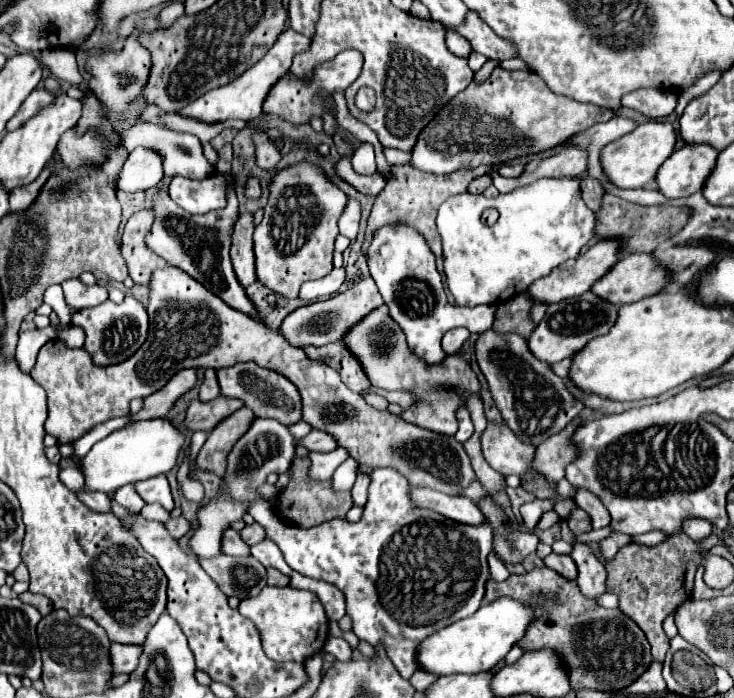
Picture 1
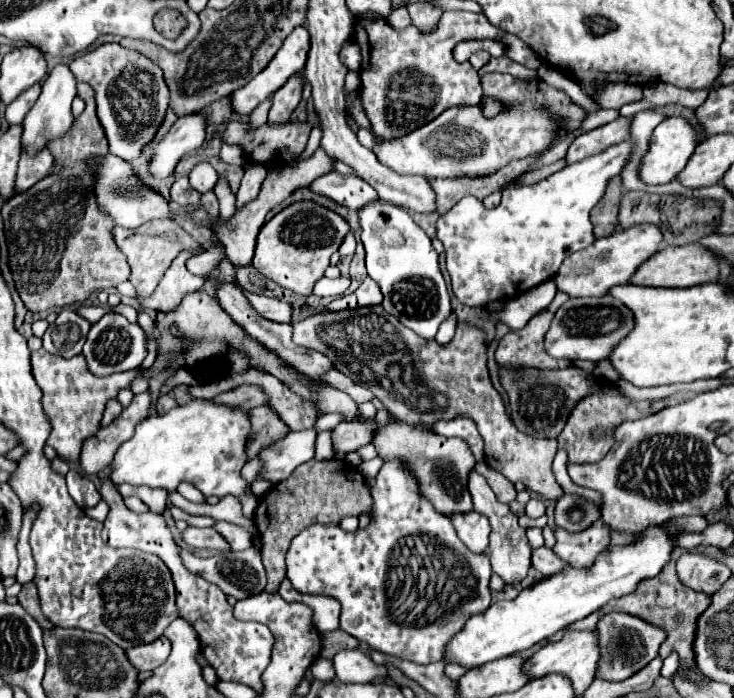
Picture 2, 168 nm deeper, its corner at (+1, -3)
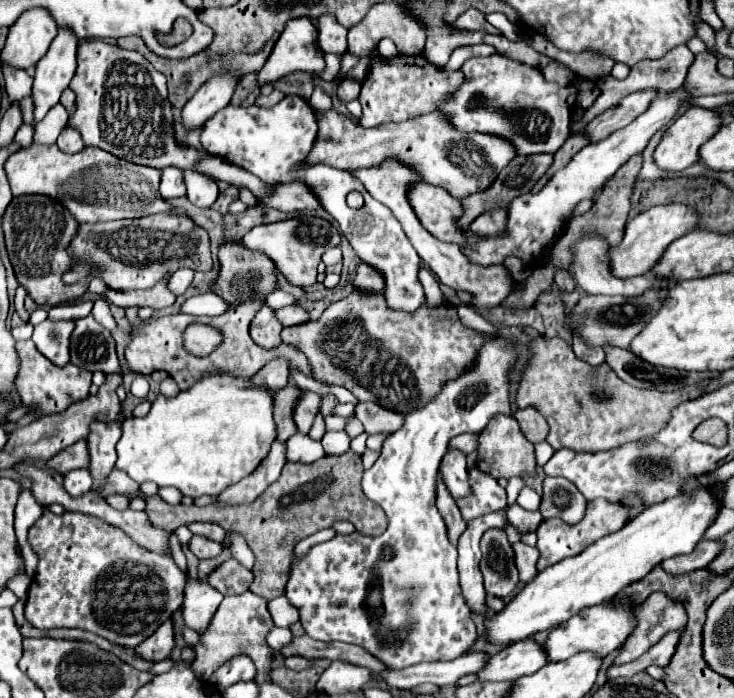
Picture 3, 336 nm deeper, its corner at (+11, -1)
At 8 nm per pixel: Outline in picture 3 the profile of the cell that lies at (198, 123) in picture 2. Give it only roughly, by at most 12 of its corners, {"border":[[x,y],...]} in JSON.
{"border":[[207,80],[181,110],[185,130],[201,128],[225,108],[237,82]]}

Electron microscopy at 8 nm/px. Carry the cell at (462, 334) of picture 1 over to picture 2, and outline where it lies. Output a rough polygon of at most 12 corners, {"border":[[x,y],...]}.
{"border":[[455,312],[443,320],[435,340],[439,344],[451,342],[455,334]]}

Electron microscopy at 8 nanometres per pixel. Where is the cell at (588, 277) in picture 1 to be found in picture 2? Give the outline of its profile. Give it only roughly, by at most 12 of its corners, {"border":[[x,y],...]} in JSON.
{"border":[[639,224],[567,256],[553,280],[569,296],[603,296],[659,252]]}

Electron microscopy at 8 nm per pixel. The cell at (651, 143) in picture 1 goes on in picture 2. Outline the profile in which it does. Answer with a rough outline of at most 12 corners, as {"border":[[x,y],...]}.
{"border":[[667,118],[641,164],[647,184],[671,182],[699,144],[695,126]]}

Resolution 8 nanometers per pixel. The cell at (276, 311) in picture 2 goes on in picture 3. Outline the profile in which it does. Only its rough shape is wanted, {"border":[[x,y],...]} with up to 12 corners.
{"border":[[299,306],[273,310],[283,326],[295,326],[309,320]]}

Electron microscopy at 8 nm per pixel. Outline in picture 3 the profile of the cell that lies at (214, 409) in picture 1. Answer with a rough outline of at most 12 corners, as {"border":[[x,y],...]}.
{"border":[[271,360],[249,380],[265,390],[287,386],[285,360]]}

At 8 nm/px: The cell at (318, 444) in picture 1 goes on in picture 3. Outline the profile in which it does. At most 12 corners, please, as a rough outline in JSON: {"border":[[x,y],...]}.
{"border":[[361,402],[355,416],[365,432],[395,432],[403,416],[373,402]]}

